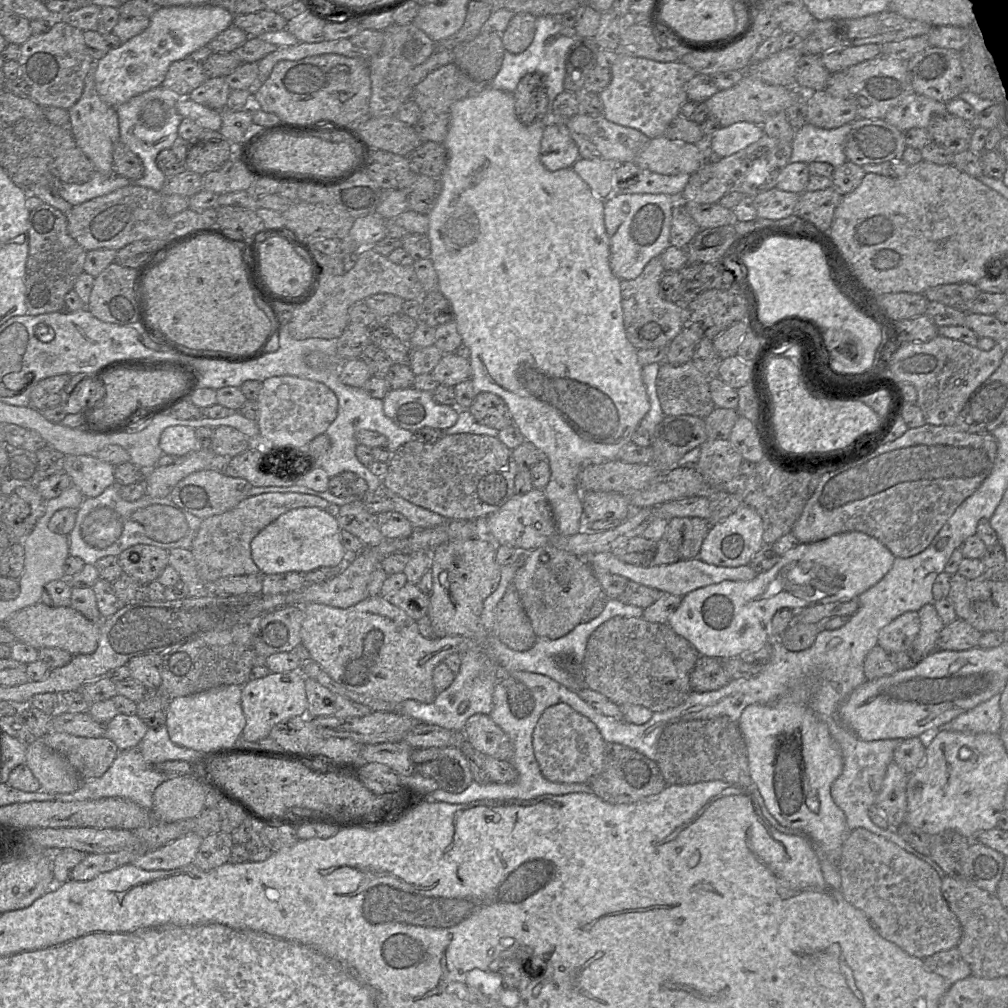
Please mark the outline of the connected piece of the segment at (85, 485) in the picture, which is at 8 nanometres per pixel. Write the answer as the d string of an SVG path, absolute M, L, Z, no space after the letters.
M94 455L65 456L63 471L85 498L95 498L115 484L114 467Z

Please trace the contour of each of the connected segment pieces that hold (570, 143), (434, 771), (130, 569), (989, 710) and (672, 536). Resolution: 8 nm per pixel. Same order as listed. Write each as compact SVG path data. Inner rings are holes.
M551 122L543 131L540 160L549 171L570 168L579 159L579 149L565 122Z
M458 747L414 748L411 759L414 772L434 779L447 792L461 793L474 780L469 762Z
M146 544L131 546L117 558L123 575L144 584L158 580L169 565L169 551Z
M996 694L989 700L980 703L973 709L940 726L935 732L948 730L971 734L998 734L1002 721L1000 698L1001 694Z
M675 517L668 520L663 538L677 552L680 559L698 558L709 528L707 520L699 517Z

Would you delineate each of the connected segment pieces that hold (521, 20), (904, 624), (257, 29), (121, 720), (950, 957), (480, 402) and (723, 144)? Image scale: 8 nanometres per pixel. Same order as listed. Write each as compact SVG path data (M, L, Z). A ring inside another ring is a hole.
M514 13L501 33L504 49L513 54L525 51L535 35L536 17L530 13Z
M905 612L883 627L878 634L878 645L888 654L907 650L920 630L917 612Z
M263 9L245 15L234 15L233 25L249 37L258 37L263 33L287 29L287 20L278 11Z
M118 713L105 724L104 736L112 740L119 751L136 747L149 727L138 715Z
M957 947L937 952L924 958L923 962L929 971L942 976L950 985L971 975L971 969Z
M492 392L476 394L468 410L478 423L490 428L501 430L513 424L506 403Z
M737 122L722 127L711 139L706 140L706 144L712 152L723 158L743 150L763 136L764 131L761 125Z

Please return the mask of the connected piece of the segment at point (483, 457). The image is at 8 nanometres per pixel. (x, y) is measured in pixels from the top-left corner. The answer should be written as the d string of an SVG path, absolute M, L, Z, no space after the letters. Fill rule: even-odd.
M472 433L444 434L434 443L425 443L413 438L392 452L387 472L382 478L382 486L388 492L447 520L475 520L498 511L515 495L514 479L518 469L512 450L497 437Z

